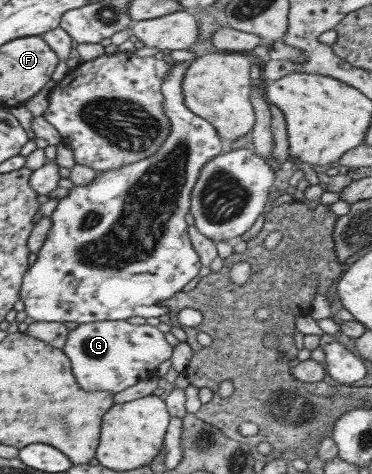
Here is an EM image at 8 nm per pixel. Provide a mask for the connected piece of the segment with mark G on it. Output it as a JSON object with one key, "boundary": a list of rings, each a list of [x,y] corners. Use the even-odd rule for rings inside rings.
{"boundary":[[[103,320],[79,324],[68,331],[61,351],[70,362],[76,384],[84,392],[104,391],[112,394],[138,381],[153,378],[160,363],[171,357],[170,344],[155,326],[132,325],[126,321]]]}

